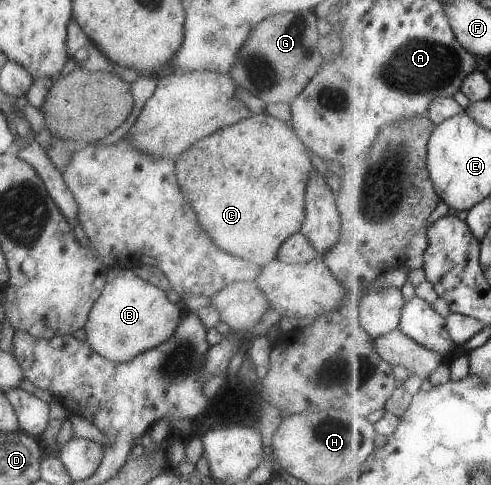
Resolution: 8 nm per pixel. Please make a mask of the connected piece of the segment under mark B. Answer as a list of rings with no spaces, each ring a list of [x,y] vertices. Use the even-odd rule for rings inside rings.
[[[108,268],[104,280],[103,289],[93,302],[83,327],[86,331],[86,342],[95,353],[114,362],[128,362],[138,353],[157,347],[173,335],[181,321],[180,303],[170,303],[163,290],[136,277],[130,268]]]

